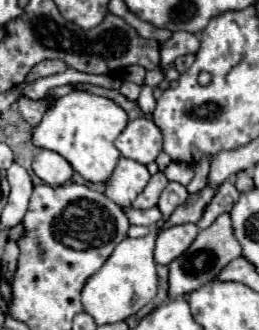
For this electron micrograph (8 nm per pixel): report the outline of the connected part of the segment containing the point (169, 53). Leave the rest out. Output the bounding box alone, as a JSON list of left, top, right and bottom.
[160,32,199,74]

